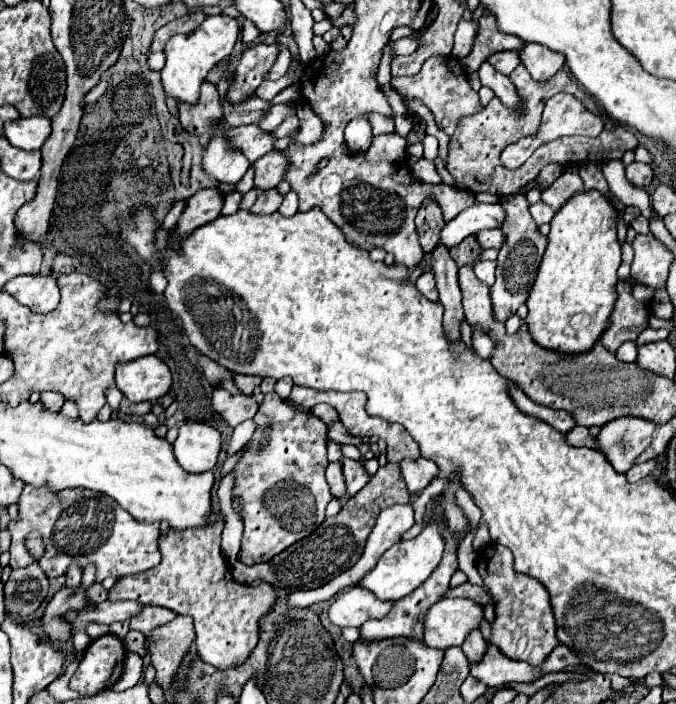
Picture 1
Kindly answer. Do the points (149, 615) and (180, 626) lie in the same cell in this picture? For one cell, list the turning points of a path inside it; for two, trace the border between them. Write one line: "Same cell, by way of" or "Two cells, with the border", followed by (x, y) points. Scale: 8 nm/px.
Two cells, with the border (146, 636), (149, 636), (151, 631), (154, 631), (157, 627), (170, 623), (177, 617), (177, 614)

